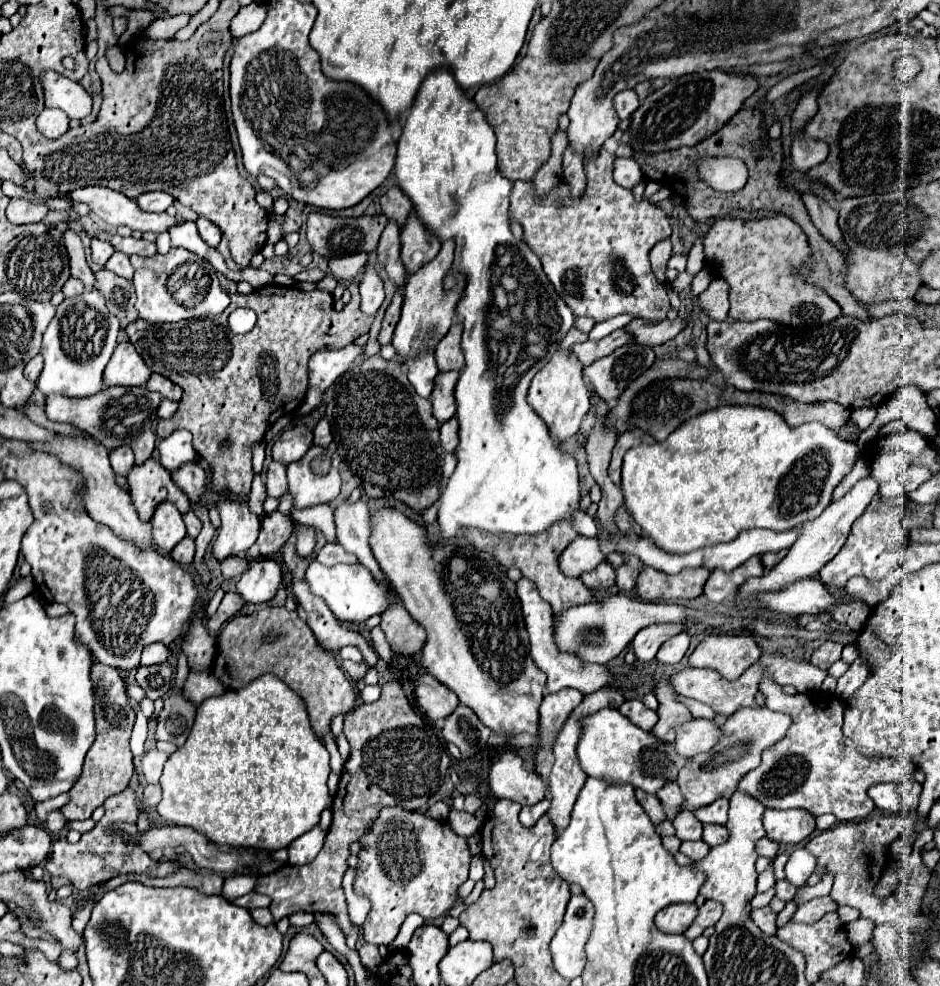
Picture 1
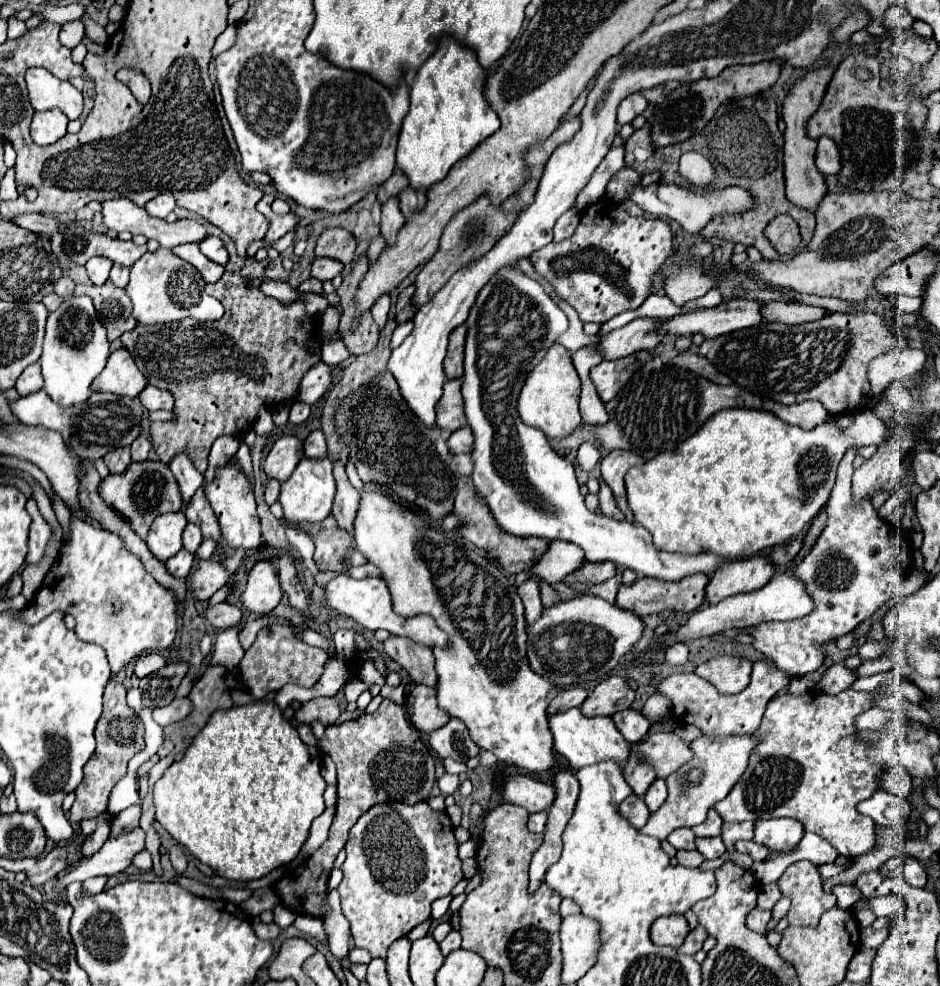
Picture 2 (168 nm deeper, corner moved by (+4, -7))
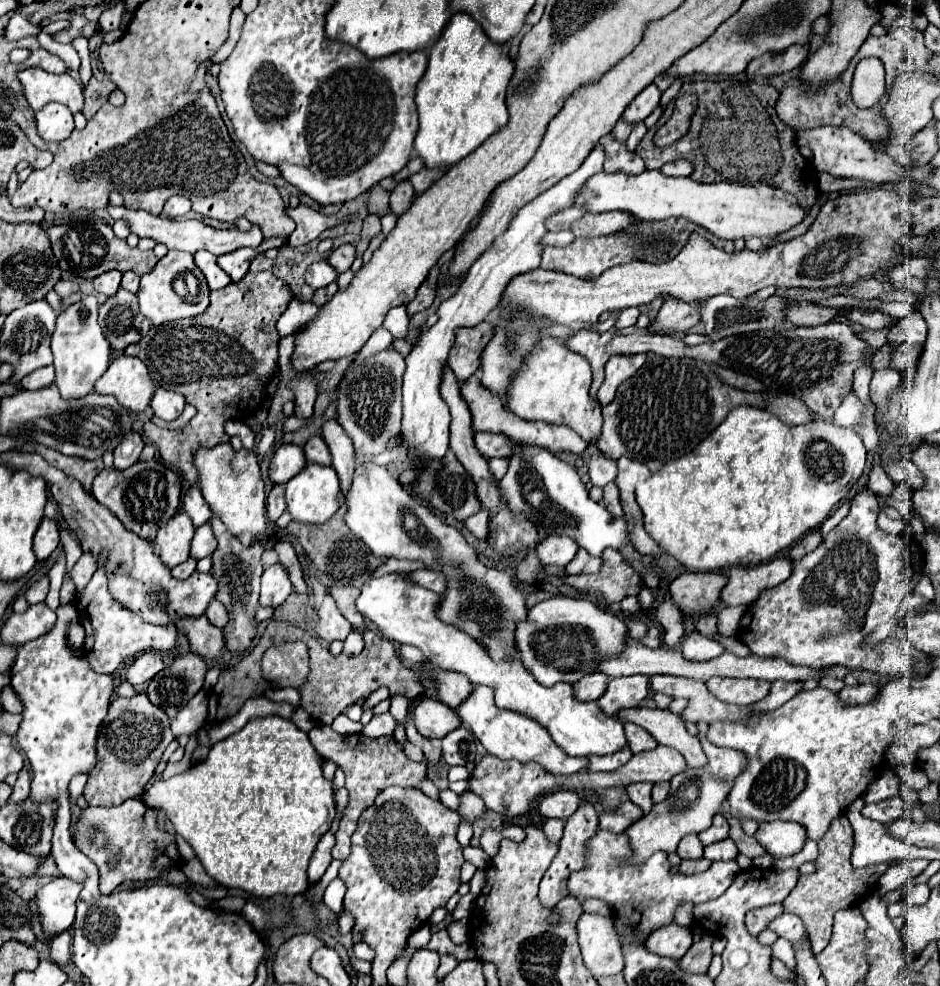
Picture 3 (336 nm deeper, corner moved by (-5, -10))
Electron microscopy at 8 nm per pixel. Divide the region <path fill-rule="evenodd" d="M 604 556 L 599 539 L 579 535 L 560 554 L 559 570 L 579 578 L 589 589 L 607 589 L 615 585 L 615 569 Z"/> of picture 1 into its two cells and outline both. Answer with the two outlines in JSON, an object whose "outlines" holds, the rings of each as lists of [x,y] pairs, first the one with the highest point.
{"outlines":[[[[576,536],[558,558],[560,572],[568,577],[577,577],[596,568],[605,561],[605,555],[600,549],[600,541],[586,536]]],[[[605,560],[596,565],[596,568],[579,576],[589,589],[601,590],[615,585],[615,569]]]]}

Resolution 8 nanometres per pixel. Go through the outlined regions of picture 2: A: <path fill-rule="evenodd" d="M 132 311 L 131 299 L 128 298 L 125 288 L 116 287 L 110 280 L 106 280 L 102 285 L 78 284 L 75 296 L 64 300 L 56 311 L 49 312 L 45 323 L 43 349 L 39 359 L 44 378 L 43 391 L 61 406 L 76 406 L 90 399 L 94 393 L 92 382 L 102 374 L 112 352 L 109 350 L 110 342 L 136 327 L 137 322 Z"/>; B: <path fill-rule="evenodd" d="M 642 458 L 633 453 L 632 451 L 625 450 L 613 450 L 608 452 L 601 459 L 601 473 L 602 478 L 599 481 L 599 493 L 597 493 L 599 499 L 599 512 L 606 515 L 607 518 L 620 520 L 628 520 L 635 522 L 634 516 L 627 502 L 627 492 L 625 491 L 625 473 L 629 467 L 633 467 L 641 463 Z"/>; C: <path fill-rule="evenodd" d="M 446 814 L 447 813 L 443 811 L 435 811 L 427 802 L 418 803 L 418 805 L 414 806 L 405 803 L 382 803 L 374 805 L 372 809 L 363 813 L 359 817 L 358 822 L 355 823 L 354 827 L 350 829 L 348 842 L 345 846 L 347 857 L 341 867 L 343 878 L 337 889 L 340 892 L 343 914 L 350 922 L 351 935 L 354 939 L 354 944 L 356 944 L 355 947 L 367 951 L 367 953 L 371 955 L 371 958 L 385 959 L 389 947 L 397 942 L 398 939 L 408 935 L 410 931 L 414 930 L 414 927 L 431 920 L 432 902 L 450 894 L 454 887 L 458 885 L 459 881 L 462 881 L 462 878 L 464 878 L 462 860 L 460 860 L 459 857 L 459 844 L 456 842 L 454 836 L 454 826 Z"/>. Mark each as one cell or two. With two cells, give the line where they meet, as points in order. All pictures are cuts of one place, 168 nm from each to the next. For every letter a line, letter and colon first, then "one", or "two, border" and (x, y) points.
A: two, border (75, 296), (87, 295), (92, 299), (93, 307), (105, 328), (106, 338), (109, 342)
B: two, border (601, 480), (610, 489), (615, 505), (625, 519)
C: one

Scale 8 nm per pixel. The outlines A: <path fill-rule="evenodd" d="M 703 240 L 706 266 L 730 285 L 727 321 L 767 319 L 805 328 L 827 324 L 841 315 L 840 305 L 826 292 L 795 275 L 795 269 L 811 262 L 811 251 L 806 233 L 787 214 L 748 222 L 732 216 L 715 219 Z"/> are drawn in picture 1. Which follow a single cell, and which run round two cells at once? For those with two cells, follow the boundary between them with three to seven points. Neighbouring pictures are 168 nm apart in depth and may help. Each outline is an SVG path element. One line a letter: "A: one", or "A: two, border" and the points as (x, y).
A: one

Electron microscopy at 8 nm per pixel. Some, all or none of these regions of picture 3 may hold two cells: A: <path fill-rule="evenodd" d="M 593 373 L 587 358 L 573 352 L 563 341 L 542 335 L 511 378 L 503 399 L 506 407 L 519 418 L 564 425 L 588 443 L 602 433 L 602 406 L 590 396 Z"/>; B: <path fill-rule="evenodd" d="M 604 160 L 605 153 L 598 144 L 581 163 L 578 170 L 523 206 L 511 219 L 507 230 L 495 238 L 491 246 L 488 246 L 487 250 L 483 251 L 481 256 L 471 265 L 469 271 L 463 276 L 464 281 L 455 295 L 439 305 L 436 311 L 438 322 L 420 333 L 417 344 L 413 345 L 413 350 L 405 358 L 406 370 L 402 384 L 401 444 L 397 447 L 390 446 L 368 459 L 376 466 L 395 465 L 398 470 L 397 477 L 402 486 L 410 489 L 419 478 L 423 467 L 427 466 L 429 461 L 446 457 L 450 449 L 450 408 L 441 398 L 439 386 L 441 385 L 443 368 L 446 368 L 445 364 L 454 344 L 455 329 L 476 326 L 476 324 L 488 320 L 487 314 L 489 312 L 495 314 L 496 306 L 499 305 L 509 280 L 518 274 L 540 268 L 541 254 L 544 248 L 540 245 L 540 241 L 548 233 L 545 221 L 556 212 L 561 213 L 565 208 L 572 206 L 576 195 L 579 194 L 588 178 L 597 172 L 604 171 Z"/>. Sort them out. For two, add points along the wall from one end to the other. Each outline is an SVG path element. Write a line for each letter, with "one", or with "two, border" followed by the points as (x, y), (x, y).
A: one
B: one

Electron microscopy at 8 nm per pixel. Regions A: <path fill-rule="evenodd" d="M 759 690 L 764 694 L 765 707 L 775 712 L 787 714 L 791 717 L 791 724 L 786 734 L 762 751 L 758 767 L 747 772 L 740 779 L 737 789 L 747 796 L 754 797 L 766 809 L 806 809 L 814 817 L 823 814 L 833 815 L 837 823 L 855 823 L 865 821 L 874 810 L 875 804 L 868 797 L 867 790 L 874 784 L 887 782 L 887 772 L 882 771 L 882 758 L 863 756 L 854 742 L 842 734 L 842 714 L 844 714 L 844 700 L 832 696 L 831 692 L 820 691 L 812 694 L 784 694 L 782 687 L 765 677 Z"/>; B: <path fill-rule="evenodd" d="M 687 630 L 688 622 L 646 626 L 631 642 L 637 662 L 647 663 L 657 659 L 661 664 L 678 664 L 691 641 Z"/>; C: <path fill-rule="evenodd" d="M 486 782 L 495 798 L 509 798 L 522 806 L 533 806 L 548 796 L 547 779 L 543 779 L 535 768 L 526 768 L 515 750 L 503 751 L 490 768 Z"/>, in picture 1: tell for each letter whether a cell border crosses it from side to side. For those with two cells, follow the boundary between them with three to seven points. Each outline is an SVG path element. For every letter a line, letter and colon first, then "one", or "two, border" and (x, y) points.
A: one
B: two, border (685, 632), (682, 631), (670, 637), (657, 650), (655, 658)
C: one

